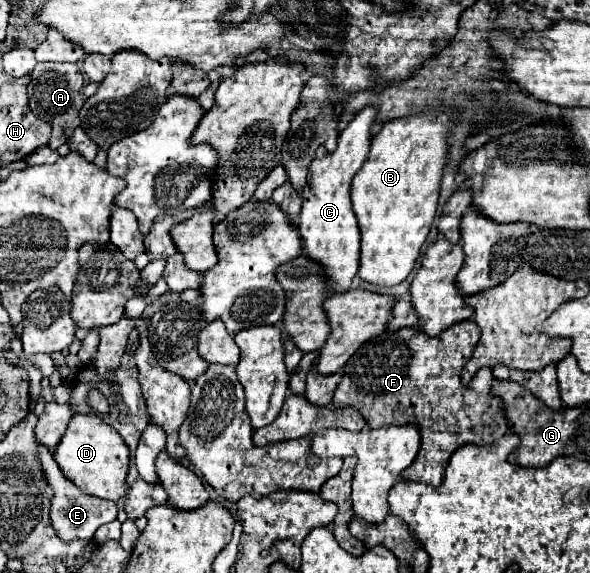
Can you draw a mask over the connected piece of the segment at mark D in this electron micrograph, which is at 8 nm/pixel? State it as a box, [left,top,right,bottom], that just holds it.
[54,413,130,501]

